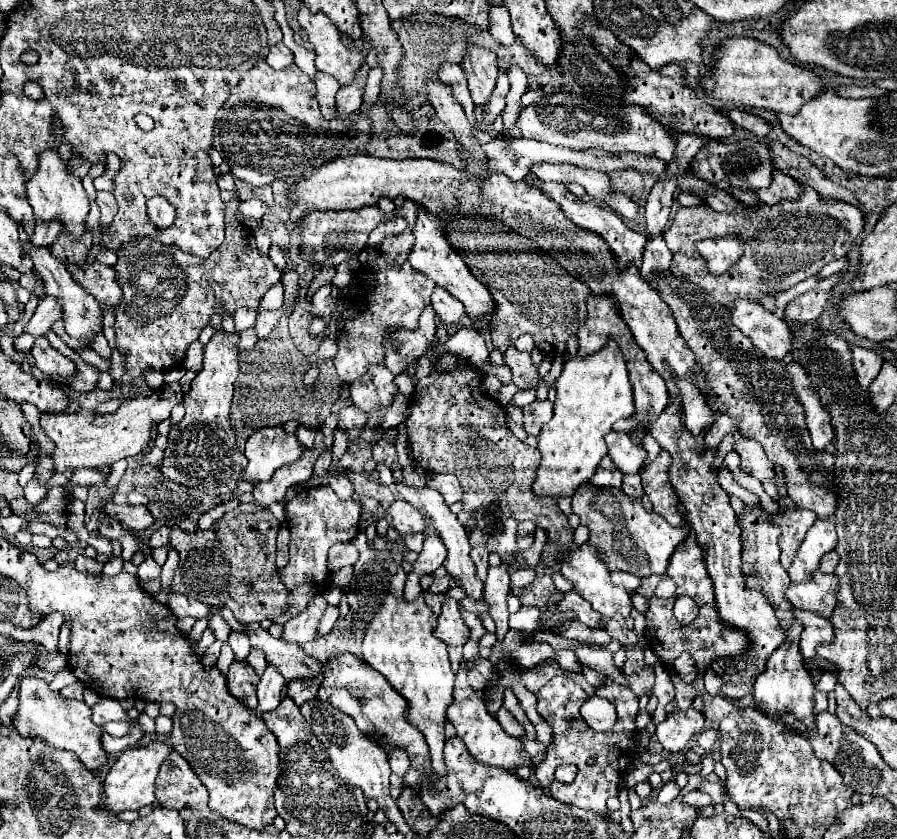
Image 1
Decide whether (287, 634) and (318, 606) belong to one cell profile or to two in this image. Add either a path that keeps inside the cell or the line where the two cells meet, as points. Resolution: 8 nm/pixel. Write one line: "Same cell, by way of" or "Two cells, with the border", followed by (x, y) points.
Same cell, by way of (304, 631)

